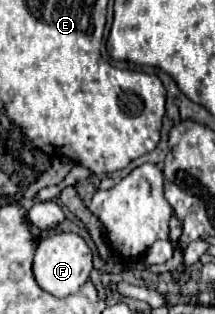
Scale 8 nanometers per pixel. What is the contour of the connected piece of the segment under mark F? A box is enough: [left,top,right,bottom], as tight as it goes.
[34,232,92,298]

